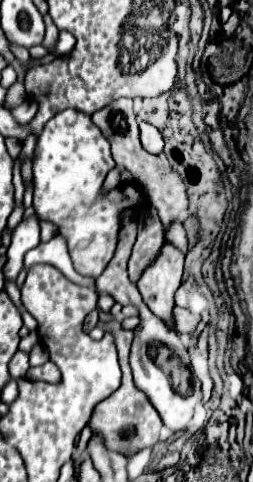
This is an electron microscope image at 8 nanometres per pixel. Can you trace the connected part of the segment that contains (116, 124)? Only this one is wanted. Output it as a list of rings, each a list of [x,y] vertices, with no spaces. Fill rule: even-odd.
[[[121,98],[117,102],[111,102],[109,106],[105,106],[105,110],[99,110],[97,114],[91,116],[93,124],[97,124],[97,128],[101,128],[103,136],[109,140],[111,144],[111,154],[117,162],[117,166],[123,166],[125,170],[129,170],[133,174],[135,180],[141,182],[145,196],[149,198],[149,204],[153,208],[157,208],[161,224],[163,224],[163,234],[167,234],[169,226],[173,222],[183,222],[185,220],[185,212],[189,212],[189,196],[187,196],[187,184],[185,178],[173,170],[167,162],[163,162],[159,156],[149,154],[141,140],[139,140],[139,126],[135,120],[135,112],[133,112],[133,100],[129,98]]]

